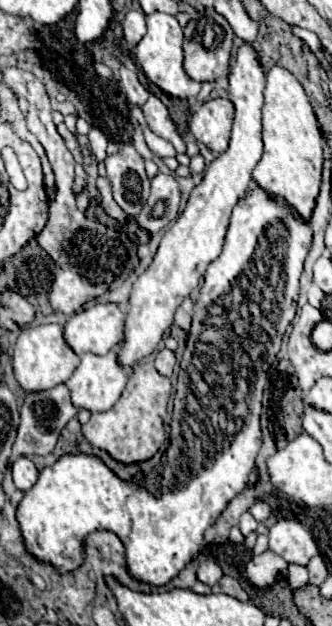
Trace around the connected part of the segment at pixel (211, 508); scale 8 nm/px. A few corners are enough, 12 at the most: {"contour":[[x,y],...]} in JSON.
{"contour":[[234,207],[178,371],[162,493],[96,455],[18,505],[60,573],[106,529],[166,585],[248,483],[312,223]]}

